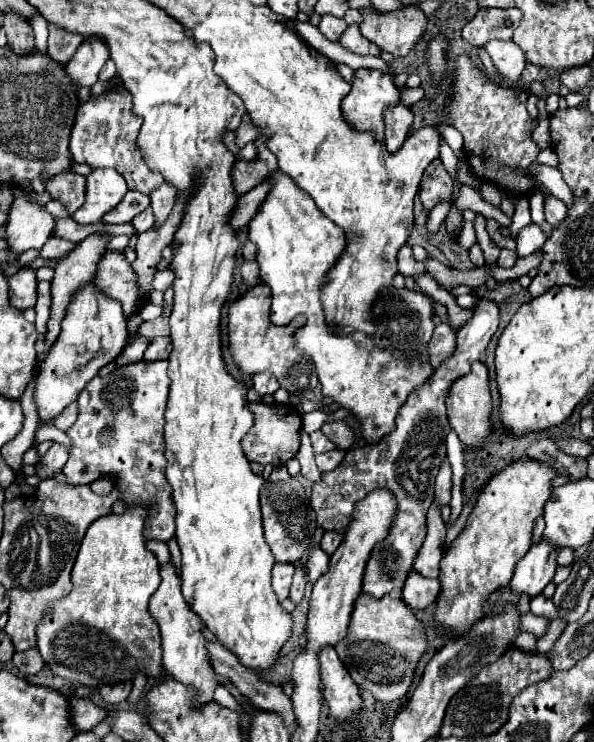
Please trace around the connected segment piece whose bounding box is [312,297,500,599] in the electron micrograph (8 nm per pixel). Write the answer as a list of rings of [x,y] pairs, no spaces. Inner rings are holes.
[[[482,297],[478,307],[474,309],[472,319],[456,333],[456,349],[446,361],[426,379],[420,389],[414,389],[402,409],[396,415],[396,427],[388,435],[384,435],[378,443],[366,445],[360,449],[350,449],[344,455],[344,461],[338,469],[330,473],[322,473],[322,481],[314,485],[312,491],[312,509],[316,511],[318,525],[326,531],[344,533],[350,523],[350,513],[364,495],[378,487],[388,487],[398,503],[400,511],[394,519],[390,535],[376,545],[364,573],[362,591],[380,599],[388,593],[400,595],[408,573],[412,571],[414,557],[418,555],[422,541],[426,537],[426,513],[430,503],[434,501],[434,479],[442,461],[446,459],[446,435],[450,433],[450,423],[446,417],[446,393],[454,379],[466,375],[470,371],[472,361],[484,357],[484,351],[498,329],[500,309],[498,303]],[[406,483],[406,489],[400,485]]]

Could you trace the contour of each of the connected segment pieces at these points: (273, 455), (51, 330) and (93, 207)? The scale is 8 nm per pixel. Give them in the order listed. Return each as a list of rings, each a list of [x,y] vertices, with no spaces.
[[[248,403],[248,409],[254,413],[254,425],[248,431],[248,435],[242,439],[242,449],[248,461],[256,461],[260,465],[286,465],[300,447],[300,429],[302,429],[302,417],[294,411],[292,405],[280,405],[280,403]]]
[[[86,237],[86,241],[78,243],[64,259],[58,261],[58,265],[56,265],[56,269],[54,269],[54,271],[56,271],[56,273],[54,273],[54,279],[50,281],[50,285],[52,285],[52,287],[50,287],[52,307],[50,307],[48,331],[46,331],[46,339],[44,339],[46,349],[50,349],[50,347],[54,345],[54,341],[58,339],[58,335],[60,335],[60,323],[62,323],[62,319],[64,319],[66,307],[68,307],[74,291],[76,291],[78,287],[82,287],[82,283],[88,283],[88,281],[94,279],[94,275],[96,275],[96,265],[98,265],[98,261],[102,259],[102,253],[106,251],[106,243],[108,243],[108,241],[102,241],[102,237]]]
[[[96,169],[86,177],[86,203],[72,215],[78,223],[100,221],[126,195],[128,185],[114,169]]]

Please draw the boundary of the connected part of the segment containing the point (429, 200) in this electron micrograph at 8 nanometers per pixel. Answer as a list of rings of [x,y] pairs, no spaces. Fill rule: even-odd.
[[[434,159],[424,175],[422,175],[422,183],[420,183],[420,201],[426,209],[426,213],[430,213],[434,209],[434,205],[438,205],[440,201],[448,201],[452,199],[454,193],[454,181],[450,177],[450,173],[446,171],[444,163],[440,159]]]

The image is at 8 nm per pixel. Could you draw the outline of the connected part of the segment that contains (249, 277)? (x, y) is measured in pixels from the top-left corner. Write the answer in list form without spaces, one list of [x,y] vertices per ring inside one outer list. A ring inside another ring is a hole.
[[[244,261],[240,267],[240,273],[242,273],[242,279],[250,287],[254,287],[258,283],[258,263],[256,261]]]

